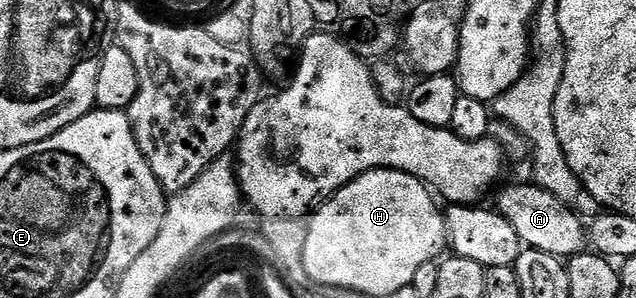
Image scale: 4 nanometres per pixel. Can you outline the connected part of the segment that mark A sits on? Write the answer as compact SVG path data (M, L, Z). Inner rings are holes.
M516 183L513 187L501 186L500 196L494 203L495 210L506 217L510 225L514 225L514 233L518 233L525 248L561 257L581 254L585 250L584 239L586 243L585 220L569 204L558 201L554 193L529 183Z

